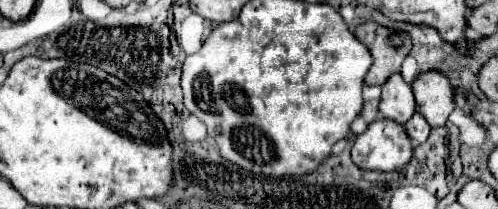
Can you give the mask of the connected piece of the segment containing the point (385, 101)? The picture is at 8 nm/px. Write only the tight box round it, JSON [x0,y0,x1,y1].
[380,72,416,124]

